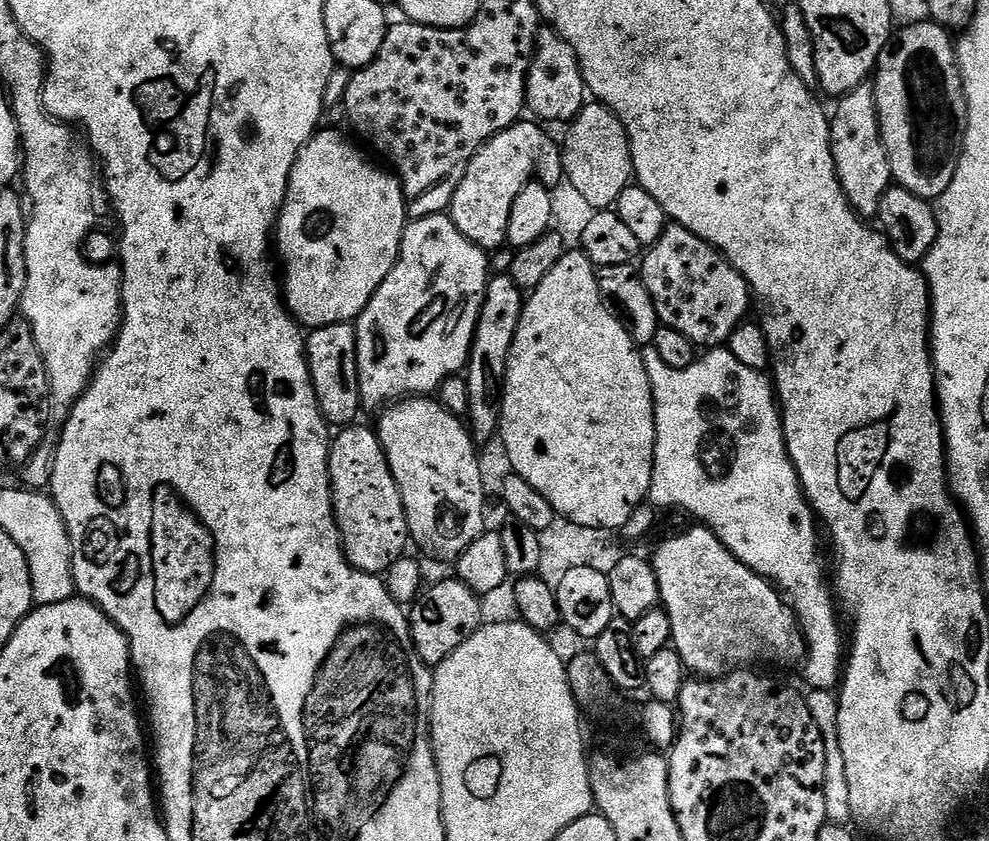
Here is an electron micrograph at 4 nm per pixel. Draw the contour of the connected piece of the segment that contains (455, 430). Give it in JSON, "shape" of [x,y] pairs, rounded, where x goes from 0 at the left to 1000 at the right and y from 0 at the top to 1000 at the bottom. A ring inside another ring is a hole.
{"shape":[[[414,473],[401,476],[399,480],[387,486],[383,491],[384,505],[379,505],[378,512],[384,520],[384,529],[390,540],[390,549],[394,554],[394,564],[398,564],[398,573],[402,578],[402,587],[406,587],[406,602],[413,622],[413,635],[418,648],[422,647],[433,661],[441,666],[454,666],[460,668],[491,630],[489,623],[489,561],[485,558],[485,547],[481,543],[482,524],[476,512],[471,508],[470,501],[458,490],[452,490],[449,482],[441,473]]]}

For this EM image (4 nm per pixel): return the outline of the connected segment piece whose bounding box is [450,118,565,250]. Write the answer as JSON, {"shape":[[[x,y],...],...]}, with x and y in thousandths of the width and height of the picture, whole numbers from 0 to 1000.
{"shape":[[[530,140],[525,145],[516,149],[512,155],[508,155],[499,164],[495,164],[489,170],[484,181],[479,183],[467,216],[463,216],[463,226],[459,226],[459,235],[455,256],[459,269],[471,278],[471,283],[478,285],[484,295],[490,297],[501,297],[511,294],[514,283],[514,265],[516,264],[516,250],[520,245],[520,235],[528,231],[528,226],[533,219],[539,218],[538,200],[542,203],[541,213],[549,219],[551,224],[557,226],[564,221],[570,207],[570,187],[565,170],[562,171],[545,152],[545,146],[537,141]]]}

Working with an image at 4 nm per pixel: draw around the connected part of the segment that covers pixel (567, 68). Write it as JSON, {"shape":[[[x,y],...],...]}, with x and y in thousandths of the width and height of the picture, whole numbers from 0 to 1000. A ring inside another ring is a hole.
{"shape":[[[557,31],[547,32],[542,43],[542,62],[538,65],[530,117],[533,132],[535,134],[538,132],[539,139],[547,138],[547,140],[542,139],[547,144],[577,145],[581,143],[582,136],[590,130],[593,106],[588,83],[584,78],[584,64],[580,64],[580,55],[576,55],[576,50],[572,50],[572,45],[568,45],[568,40],[564,40]],[[558,124],[562,128],[558,128]]]}

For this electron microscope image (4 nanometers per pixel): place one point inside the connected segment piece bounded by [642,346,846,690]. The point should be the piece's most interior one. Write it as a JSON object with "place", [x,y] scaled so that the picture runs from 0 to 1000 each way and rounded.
{"place":[728,539]}

